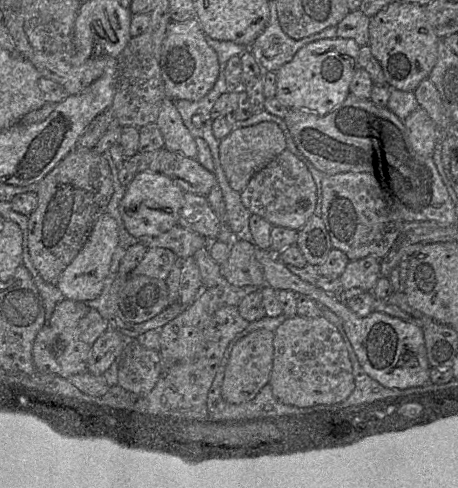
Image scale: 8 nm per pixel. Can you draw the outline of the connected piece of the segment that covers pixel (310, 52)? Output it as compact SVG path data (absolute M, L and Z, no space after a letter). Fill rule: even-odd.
M347 38L320 39L302 46L276 74L275 96L288 109L306 110L325 115L348 96L350 82L358 68L360 46Z

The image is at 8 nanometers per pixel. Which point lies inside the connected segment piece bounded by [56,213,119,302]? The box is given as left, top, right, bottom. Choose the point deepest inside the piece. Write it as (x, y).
(82, 280)

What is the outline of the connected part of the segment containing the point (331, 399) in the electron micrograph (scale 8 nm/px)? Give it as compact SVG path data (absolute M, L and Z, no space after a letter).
M324 316L286 318L274 330L273 347L273 367L268 384L282 403L297 407L336 404L353 391L352 366L343 339Z

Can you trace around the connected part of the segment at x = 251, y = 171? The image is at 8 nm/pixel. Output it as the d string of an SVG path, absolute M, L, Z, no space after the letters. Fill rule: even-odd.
M261 122L249 127L234 128L229 135L220 140L220 165L230 187L241 193L251 178L285 149L285 137L280 127L273 122Z

